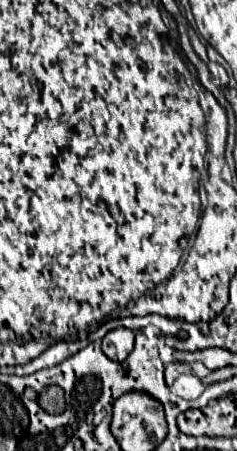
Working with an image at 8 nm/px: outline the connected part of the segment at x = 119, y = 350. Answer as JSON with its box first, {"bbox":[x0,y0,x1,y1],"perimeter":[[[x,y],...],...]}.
{"bbox":[103,328,135,362],"perimeter":[[[117,328],[105,334],[103,338],[103,354],[115,362],[123,362],[133,350],[135,334],[127,328]]]}

